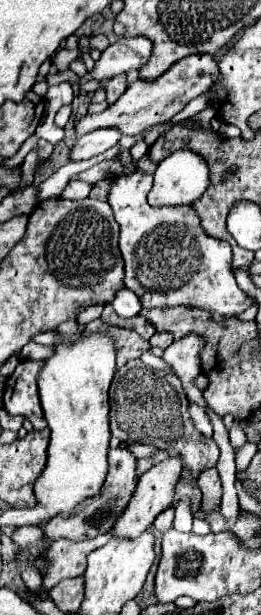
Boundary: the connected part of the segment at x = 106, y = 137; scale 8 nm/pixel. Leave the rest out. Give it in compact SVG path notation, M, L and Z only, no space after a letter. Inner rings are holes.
M99 128L95 132L89 132L77 140L69 158L75 162L89 160L89 158L101 154L103 150L109 150L111 146L115 146L121 140L121 136L123 136L123 132L119 128Z

